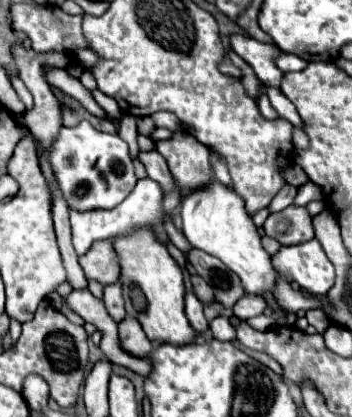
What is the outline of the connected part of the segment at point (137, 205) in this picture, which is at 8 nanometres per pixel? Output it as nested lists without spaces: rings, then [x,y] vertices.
[[[146,179],[146,181],[138,181],[138,185],[134,187],[134,191],[114,209],[96,209],[90,213],[70,213],[70,229],[72,229],[72,245],[76,249],[78,255],[84,255],[94,241],[100,239],[110,239],[116,235],[128,235],[132,233],[132,229],[138,229],[142,225],[152,225],[158,227],[162,225],[162,219],[166,217],[164,209],[162,209],[162,189],[156,181]]]

